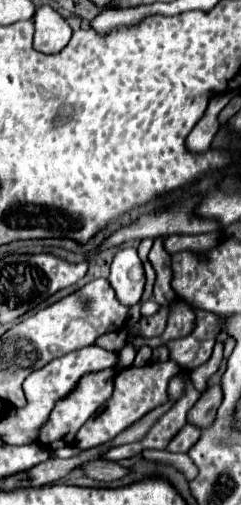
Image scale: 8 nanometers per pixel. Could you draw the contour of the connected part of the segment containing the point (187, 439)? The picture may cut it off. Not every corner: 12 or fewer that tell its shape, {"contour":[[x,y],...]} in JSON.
{"contour":[[184,425],[166,451],[186,453],[198,439],[194,425]]}

